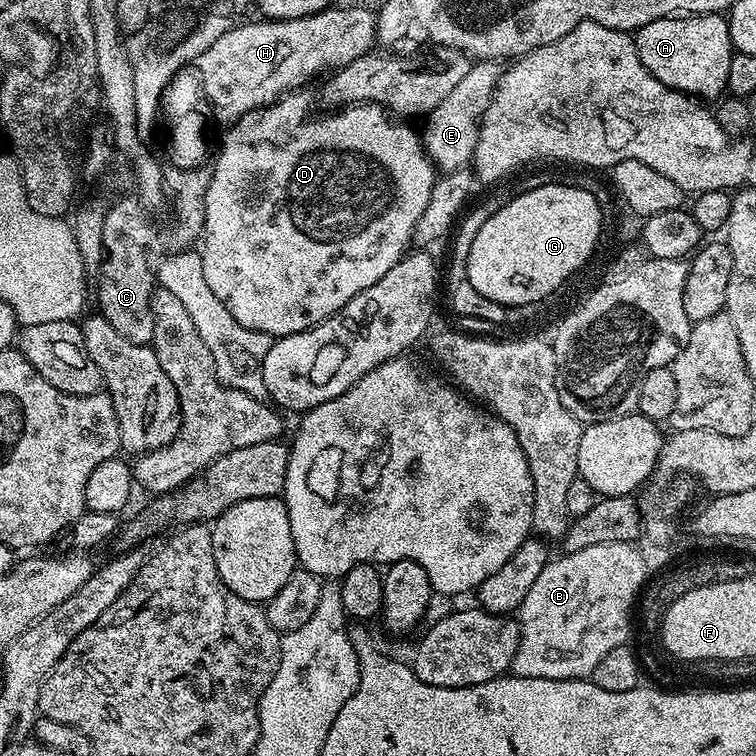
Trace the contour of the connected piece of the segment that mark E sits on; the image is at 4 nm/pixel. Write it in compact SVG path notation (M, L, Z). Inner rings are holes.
M477 60L466 75L434 110L429 112L423 121L422 139L424 151L432 159L433 165L441 173L456 172L473 163L480 137L480 124L488 109L488 104L496 94L496 86L500 82L502 68L495 60Z

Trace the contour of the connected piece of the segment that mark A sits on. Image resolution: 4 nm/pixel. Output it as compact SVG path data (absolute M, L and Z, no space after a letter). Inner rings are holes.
M706 12L667 16L637 28L634 39L642 66L646 66L646 70L650 70L650 74L654 74L654 78L658 78L665 88L684 92L693 98L719 97L727 89L734 49L730 42L728 21L723 15Z

